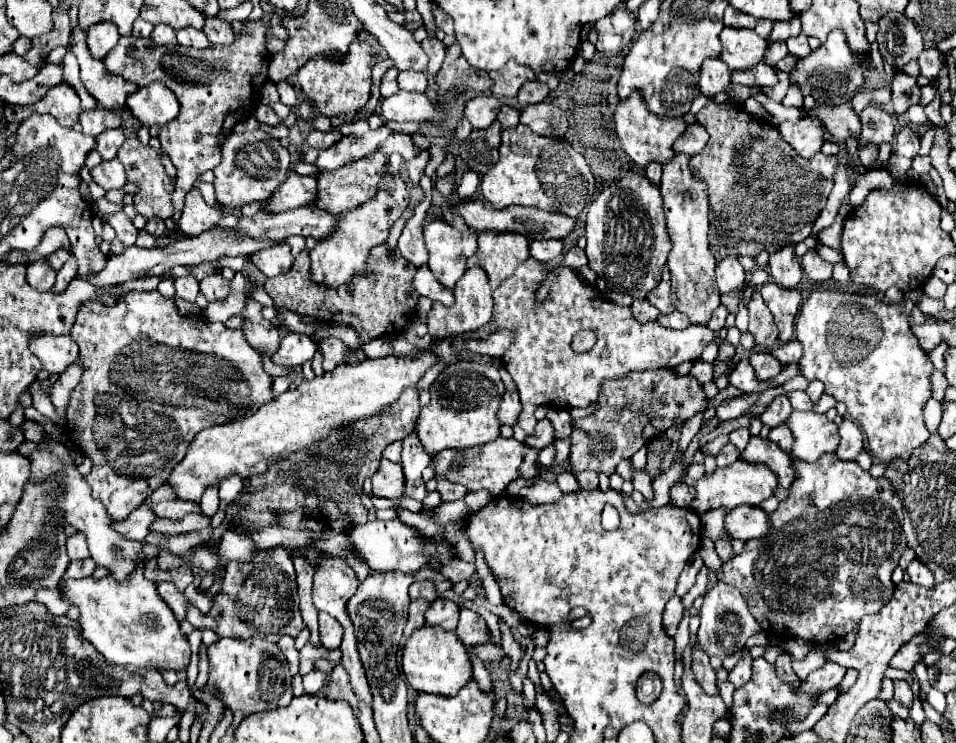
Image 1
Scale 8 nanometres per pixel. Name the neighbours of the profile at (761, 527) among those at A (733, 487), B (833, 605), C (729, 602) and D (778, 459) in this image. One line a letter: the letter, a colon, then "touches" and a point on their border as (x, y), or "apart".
A: touches (743, 504)
B: touches (767, 531)
C: apart
D: apart

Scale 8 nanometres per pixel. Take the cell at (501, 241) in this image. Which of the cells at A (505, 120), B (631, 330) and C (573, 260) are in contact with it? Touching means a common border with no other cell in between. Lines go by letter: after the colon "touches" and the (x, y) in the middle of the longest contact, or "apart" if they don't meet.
A: apart
B: touches (512, 274)
C: apart

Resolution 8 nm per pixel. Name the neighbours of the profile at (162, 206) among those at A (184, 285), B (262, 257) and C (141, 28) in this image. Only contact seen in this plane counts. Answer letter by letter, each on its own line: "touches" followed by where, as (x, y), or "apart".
A: apart
B: apart
C: apart

